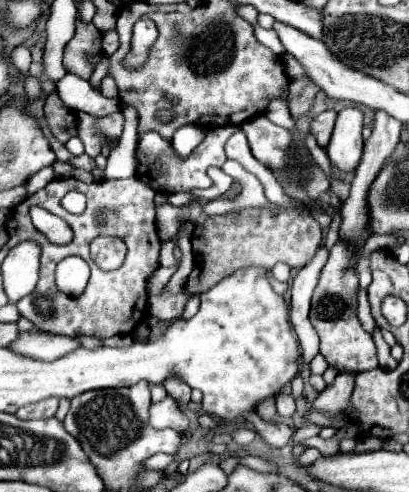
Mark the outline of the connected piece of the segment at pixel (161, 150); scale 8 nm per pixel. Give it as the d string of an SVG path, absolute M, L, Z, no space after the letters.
M224 126L224 128L208 130L204 142L188 158L180 158L176 154L176 150L172 148L172 142L162 138L158 132L146 132L146 134L140 136L136 152L134 152L136 162L138 162L136 176L144 178L152 186L152 190L162 188L158 192L164 192L164 188L168 190L170 186L178 186L182 192L192 192L192 190L198 190L198 188L208 188L212 184L212 180L208 178L207 168L211 166L219 167L225 163L227 157L224 146L234 130L236 130L236 126Z

